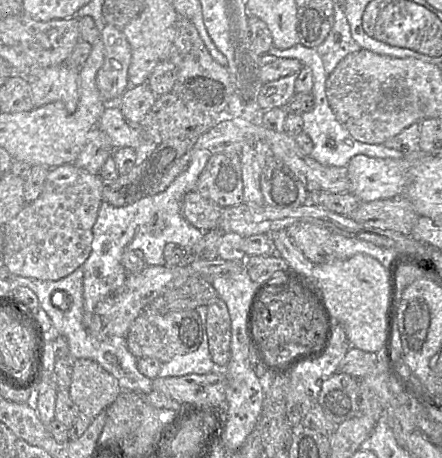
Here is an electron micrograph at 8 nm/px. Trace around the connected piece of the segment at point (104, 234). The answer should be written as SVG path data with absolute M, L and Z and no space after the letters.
M208 149L192 152L186 168L164 191L156 195L122 207L102 201L92 229L91 252L82 265L83 324L86 328L92 321L96 305L126 280L128 273L121 264L121 256L125 251L141 250L148 266L162 266L166 265L163 255L166 244L192 246L203 237L204 232L184 218L182 202L186 193L196 189L199 175L211 155Z

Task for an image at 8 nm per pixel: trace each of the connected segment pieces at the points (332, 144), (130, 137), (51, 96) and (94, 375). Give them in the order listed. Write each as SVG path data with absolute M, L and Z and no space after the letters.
M297 43L288 49L278 49L272 47L267 54L281 58L298 59L302 65L307 66L313 73L312 95L314 97L314 107L311 111L302 114L303 132L307 134L313 143L310 156L319 163L326 166L344 167L356 155L365 155L372 158L401 159L405 155L397 150L389 149L384 144L366 144L358 142L352 138L349 131L336 119L326 96L325 84L328 75L325 72L321 57L315 48L305 47Z
M107 104L96 127L109 138L113 149L138 148L144 138L139 126L129 123L117 105Z
M66 65L35 67L25 77L30 85L34 107L60 101L69 113L74 113L79 102L79 72Z
M73 360L72 369L69 395L81 416L91 421L105 412L122 390L116 379L93 360Z

